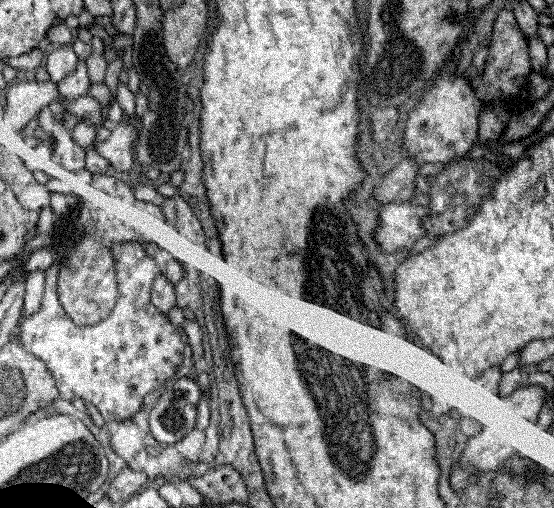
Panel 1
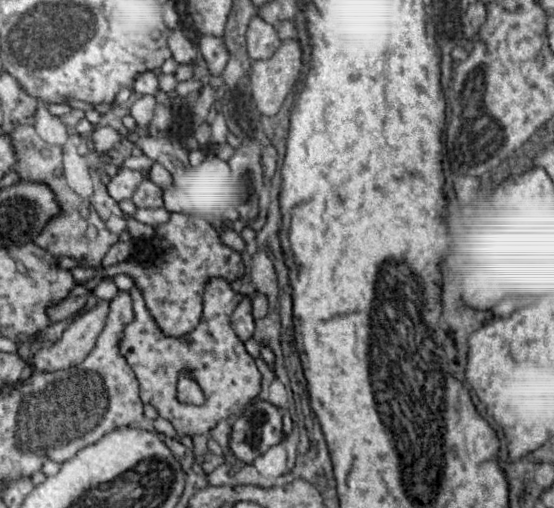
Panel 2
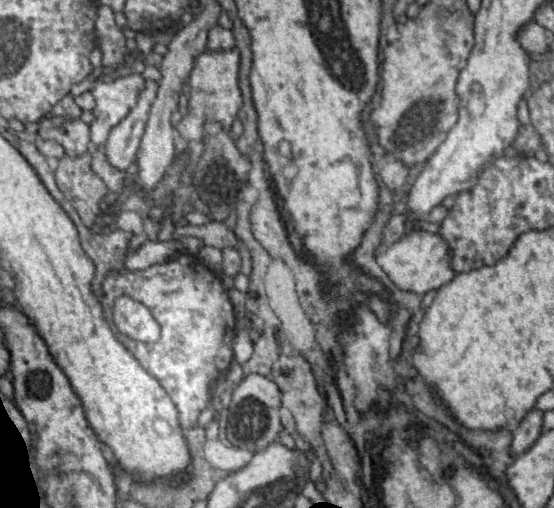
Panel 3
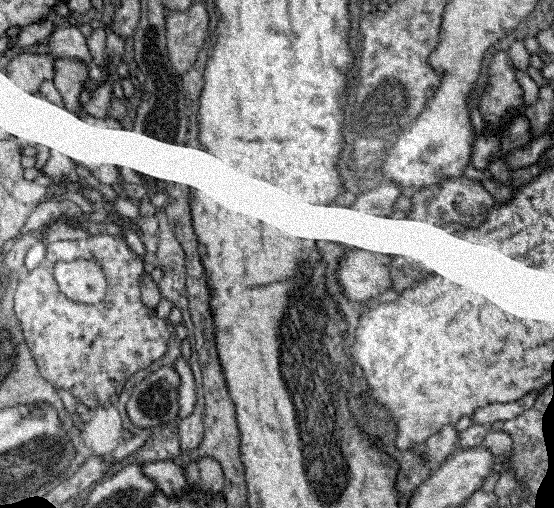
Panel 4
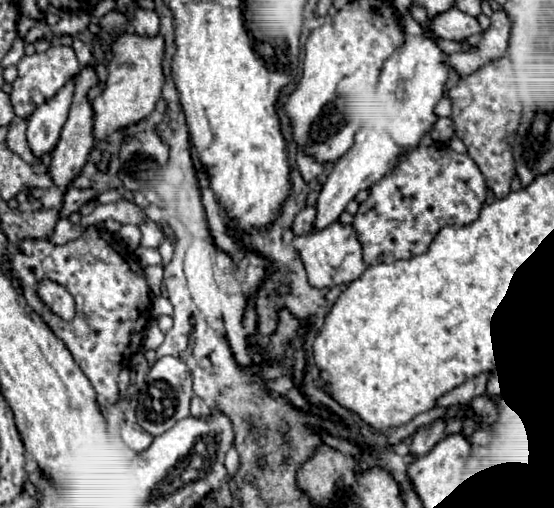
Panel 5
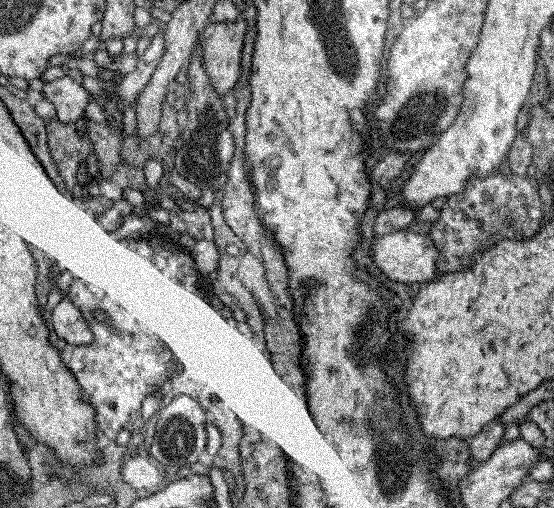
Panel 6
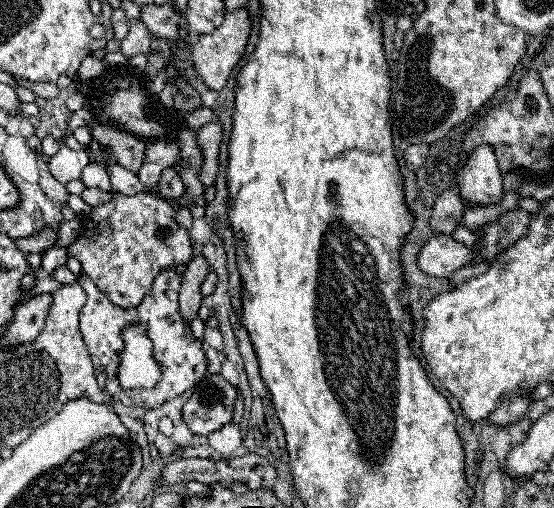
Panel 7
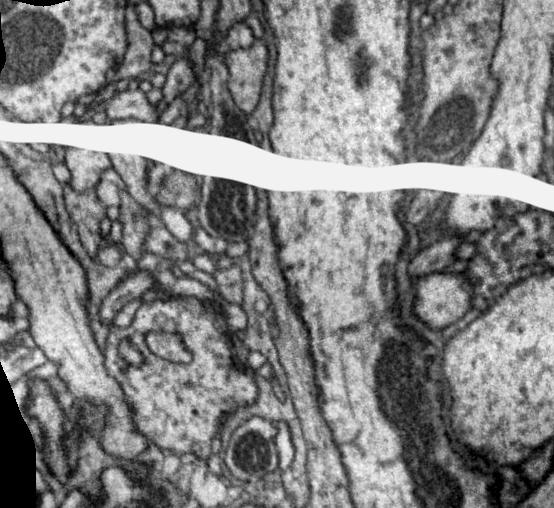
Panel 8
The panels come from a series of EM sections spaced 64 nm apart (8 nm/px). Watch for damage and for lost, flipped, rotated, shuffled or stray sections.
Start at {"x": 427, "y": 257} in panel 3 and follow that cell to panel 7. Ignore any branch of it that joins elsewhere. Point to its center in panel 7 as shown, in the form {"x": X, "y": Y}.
{"x": 441, "y": 256}

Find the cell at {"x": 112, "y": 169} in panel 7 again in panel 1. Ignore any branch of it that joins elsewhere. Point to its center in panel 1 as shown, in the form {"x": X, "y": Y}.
{"x": 96, "y": 163}

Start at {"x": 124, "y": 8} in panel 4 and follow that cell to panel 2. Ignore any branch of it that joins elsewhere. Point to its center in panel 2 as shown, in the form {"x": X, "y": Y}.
{"x": 212, "y": 49}

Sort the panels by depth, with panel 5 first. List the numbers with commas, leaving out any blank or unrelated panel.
5, 3, 6, 8, 4, 1, 2, 7

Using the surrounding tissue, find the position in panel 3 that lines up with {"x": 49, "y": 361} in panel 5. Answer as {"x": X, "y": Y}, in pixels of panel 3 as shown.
{"x": 136, "y": 385}

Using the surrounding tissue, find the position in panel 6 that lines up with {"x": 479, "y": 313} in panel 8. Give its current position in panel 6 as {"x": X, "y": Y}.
{"x": 452, "y": 270}

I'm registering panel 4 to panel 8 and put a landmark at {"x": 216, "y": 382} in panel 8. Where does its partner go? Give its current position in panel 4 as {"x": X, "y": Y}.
{"x": 124, "y": 326}

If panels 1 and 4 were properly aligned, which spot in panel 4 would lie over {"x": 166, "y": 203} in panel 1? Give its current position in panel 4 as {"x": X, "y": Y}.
{"x": 149, "y": 220}

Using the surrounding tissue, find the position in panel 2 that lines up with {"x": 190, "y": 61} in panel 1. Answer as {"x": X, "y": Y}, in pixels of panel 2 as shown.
{"x": 275, "y": 113}

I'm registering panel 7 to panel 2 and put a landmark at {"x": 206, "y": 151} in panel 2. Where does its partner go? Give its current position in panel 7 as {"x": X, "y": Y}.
{"x": 151, "y": 130}

